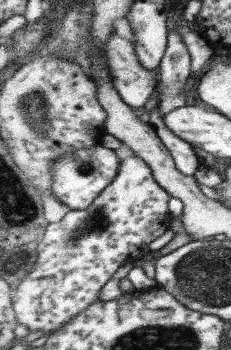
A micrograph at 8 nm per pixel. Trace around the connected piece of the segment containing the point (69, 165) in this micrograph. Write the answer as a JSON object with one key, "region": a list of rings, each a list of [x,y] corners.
{"region":[[[100,144],[75,148],[59,154],[51,162],[49,171],[53,174],[51,191],[54,198],[64,203],[69,210],[85,209],[111,182],[119,169],[119,159],[113,150]]]}

